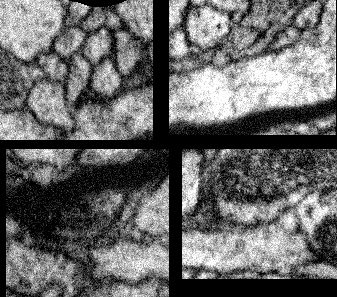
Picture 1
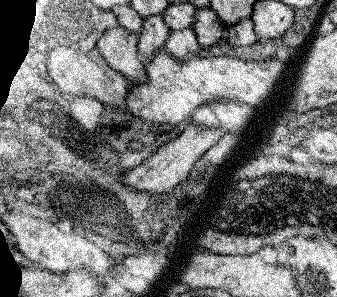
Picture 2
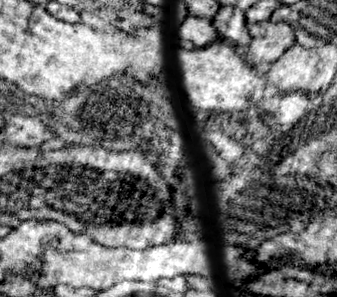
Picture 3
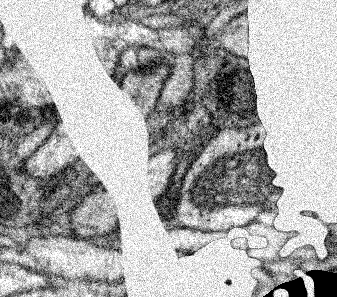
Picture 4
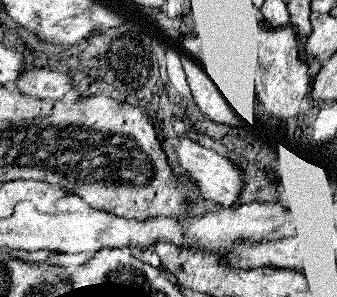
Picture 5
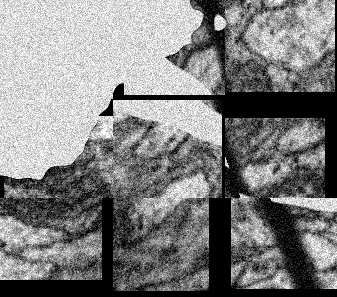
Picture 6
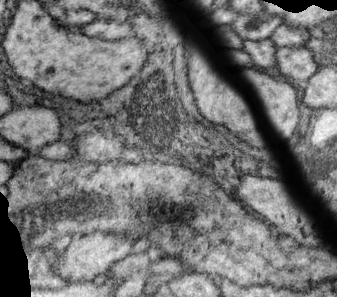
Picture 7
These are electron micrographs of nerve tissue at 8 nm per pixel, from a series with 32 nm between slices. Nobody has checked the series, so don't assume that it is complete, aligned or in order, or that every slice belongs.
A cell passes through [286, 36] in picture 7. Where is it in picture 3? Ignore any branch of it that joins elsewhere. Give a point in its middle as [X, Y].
[261, 11]

